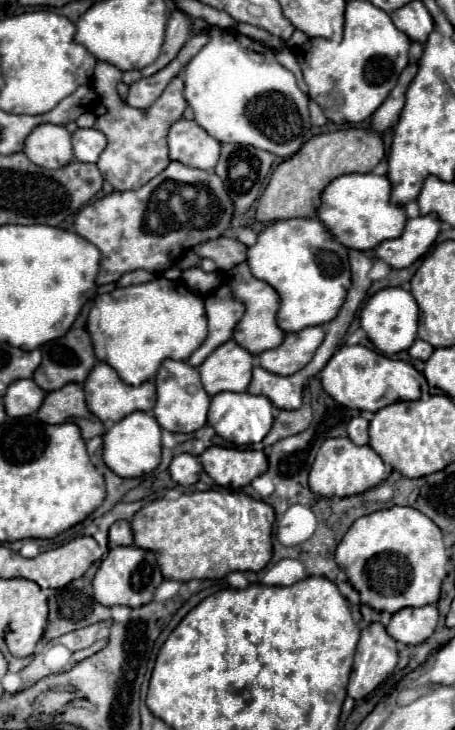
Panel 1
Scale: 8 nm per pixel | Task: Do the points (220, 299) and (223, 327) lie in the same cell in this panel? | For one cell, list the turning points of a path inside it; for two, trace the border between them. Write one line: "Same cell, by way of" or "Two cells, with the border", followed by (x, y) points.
Same cell, by way of (223, 313)

